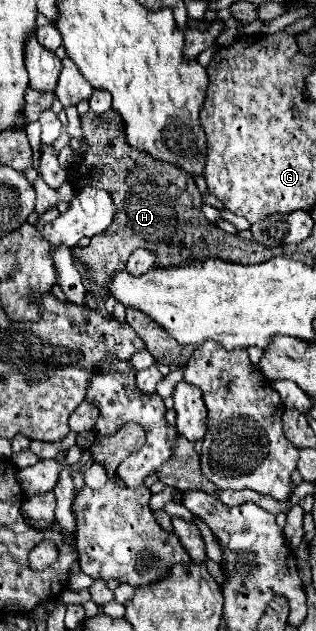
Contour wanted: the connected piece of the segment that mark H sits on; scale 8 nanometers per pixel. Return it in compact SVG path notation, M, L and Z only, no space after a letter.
M110 109L108 113L102 113L102 115L88 111L82 117L82 127L84 127L84 135L88 139L88 151L86 151L82 163L72 169L72 187L82 189L82 187L90 185L96 189L106 189L106 191L110 191L114 205L118 209L114 223L104 233L98 233L96 237L92 237L90 245L86 249L74 251L76 259L82 261L92 271L92 279L94 279L96 287L102 289L110 281L114 271L124 269L132 251L138 247L148 247L150 251L154 251L158 257L156 265L162 265L162 267L180 265L186 259L206 259L206 257L220 257L230 263L254 265L254 263L264 263L270 257L284 255L284 247L270 249L256 241L248 241L238 235L230 235L230 233L218 229L214 223L210 223L200 211L202 197L200 197L200 191L198 191L196 183L192 181L192 177L176 165L158 161L158 159L150 157L146 151L126 145L126 129L122 129L122 117L118 117L118 113L114 113L114 109Z

